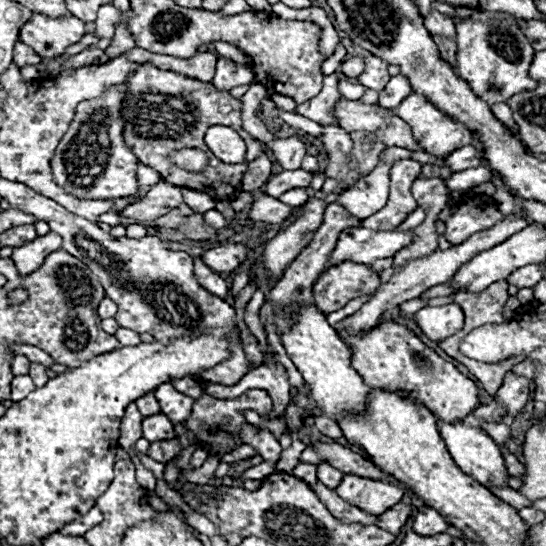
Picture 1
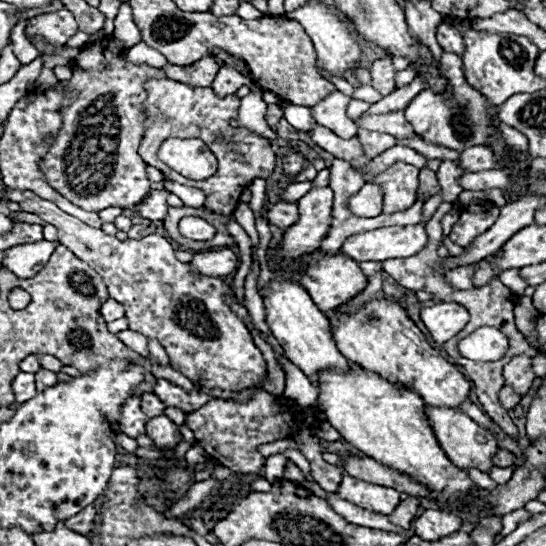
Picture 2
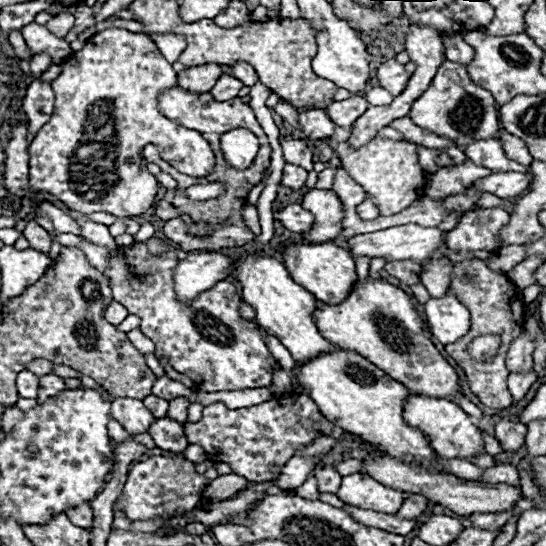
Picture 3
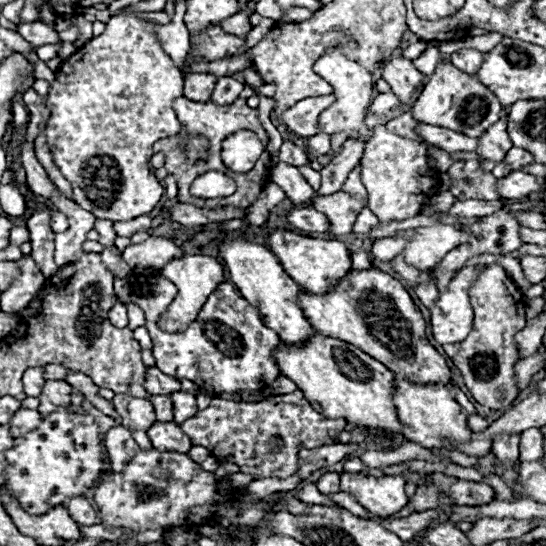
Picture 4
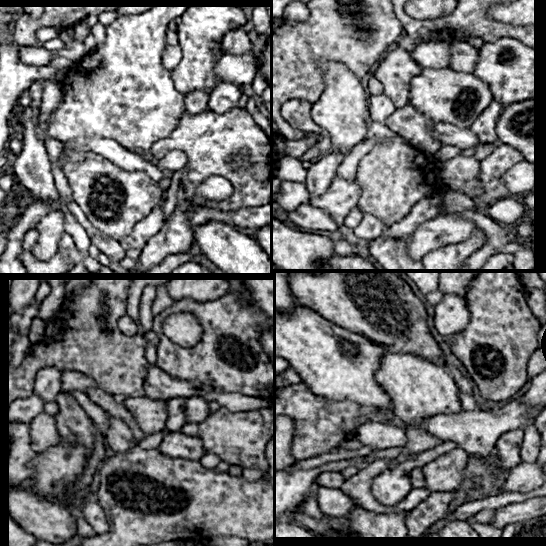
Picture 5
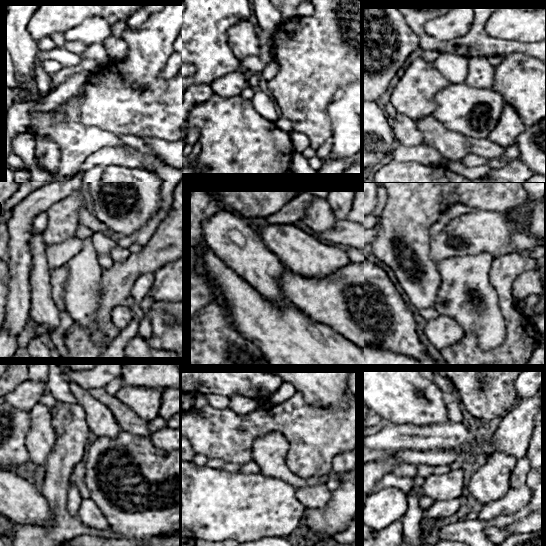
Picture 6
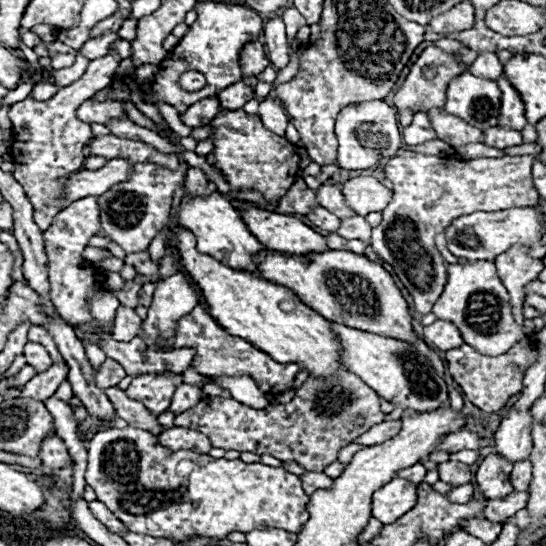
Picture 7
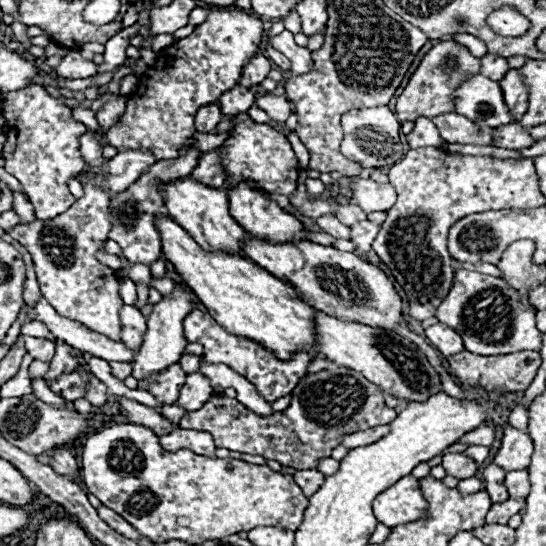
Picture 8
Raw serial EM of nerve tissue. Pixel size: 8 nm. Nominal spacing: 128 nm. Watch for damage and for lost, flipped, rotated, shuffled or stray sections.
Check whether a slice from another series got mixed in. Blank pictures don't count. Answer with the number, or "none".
none

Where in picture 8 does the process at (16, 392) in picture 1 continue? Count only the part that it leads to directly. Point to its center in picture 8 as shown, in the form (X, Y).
(42, 349)

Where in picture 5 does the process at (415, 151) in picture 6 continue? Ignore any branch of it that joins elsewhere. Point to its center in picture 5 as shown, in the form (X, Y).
(350, 164)

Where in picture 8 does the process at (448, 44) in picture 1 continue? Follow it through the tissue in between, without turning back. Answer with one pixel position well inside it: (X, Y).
(481, 98)

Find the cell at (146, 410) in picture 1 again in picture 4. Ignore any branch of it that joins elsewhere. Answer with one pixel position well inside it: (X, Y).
(164, 407)

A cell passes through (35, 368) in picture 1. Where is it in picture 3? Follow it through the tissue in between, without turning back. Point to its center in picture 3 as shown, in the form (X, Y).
(48, 386)

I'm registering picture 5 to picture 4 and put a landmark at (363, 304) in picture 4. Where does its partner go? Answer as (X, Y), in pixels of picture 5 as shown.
(366, 294)

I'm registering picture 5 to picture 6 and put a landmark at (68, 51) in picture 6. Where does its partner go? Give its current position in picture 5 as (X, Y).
(57, 52)

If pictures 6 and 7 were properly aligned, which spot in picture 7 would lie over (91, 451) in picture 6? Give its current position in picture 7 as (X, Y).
(94, 450)

